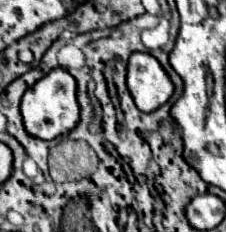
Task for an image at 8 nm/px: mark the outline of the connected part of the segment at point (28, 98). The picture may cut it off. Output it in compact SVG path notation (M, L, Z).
M52 69L46 77L42 77L40 81L36 81L22 97L20 103L20 111L22 111L22 119L24 119L24 127L32 137L38 139L56 139L60 135L70 133L78 121L80 121L80 105L76 101L76 93L78 93L78 85L76 79L64 71L64 69Z

